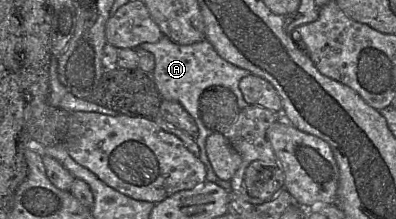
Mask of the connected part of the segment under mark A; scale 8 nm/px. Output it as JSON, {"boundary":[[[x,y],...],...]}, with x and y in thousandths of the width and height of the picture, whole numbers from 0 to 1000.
{"boundary":[[[412,164],[394,196],[364,196],[351,219],[379,237],[389,256],[391,306],[381,352],[404,443],[449,470],[492,553],[500,584],[495,653],[505,680],[500,721],[518,758],[520,831],[543,836],[563,863],[583,872],[581,831],[563,826],[543,799],[523,717],[520,635],[540,603],[520,584],[505,543],[503,452],[508,429],[528,402],[566,397],[593,434],[609,502],[624,489],[626,475],[619,466],[604,406],[604,374],[614,352],[634,333],[561,269],[520,178],[482,205],[449,205]]]}

